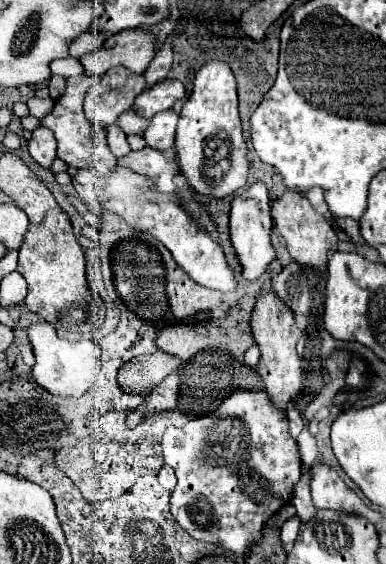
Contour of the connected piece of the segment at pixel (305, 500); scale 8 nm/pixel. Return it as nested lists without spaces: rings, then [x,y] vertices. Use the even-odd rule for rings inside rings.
[[[302,464],[302,476],[300,476],[298,484],[294,486],[290,502],[296,508],[302,522],[306,522],[308,518],[312,518],[316,514],[316,508],[314,508],[312,498],[310,498],[310,478],[308,478],[308,472],[306,472],[304,464]]]

